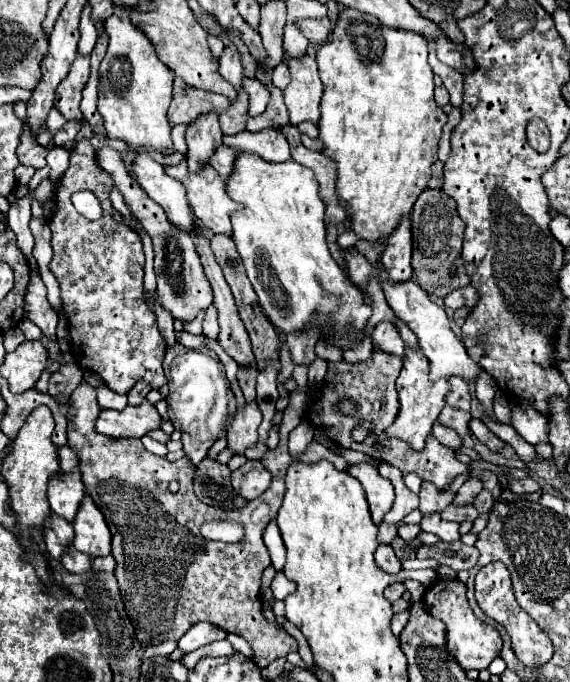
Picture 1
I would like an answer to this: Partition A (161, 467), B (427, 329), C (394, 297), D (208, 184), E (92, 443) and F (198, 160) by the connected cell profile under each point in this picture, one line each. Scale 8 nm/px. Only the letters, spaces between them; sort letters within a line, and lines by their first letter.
A E
B C
D
F

